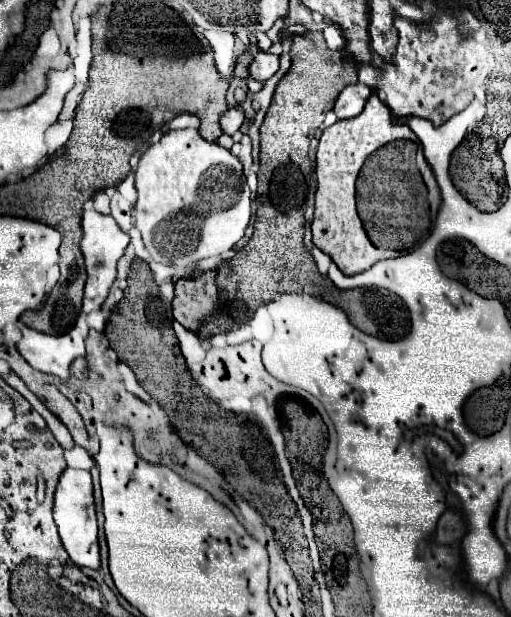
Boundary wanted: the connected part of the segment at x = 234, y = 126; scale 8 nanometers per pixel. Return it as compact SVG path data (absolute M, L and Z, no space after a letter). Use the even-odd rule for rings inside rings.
M237 106L237 108L227 108L227 110L223 112L221 120L219 120L221 130L223 130L225 134L231 134L231 136L241 128L243 122L245 122L245 114L243 114L243 110L241 110L239 106Z

